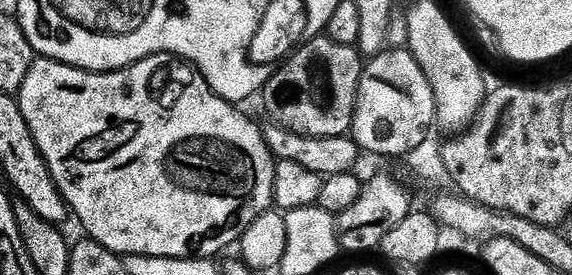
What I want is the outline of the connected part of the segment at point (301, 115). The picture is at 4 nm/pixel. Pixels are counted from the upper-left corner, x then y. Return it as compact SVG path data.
M326 35L320 37L320 41L308 40L278 70L280 73L266 82L267 113L274 124L297 135L347 137L355 122L355 104L359 102L359 83L365 76L365 61L358 48L339 45Z

